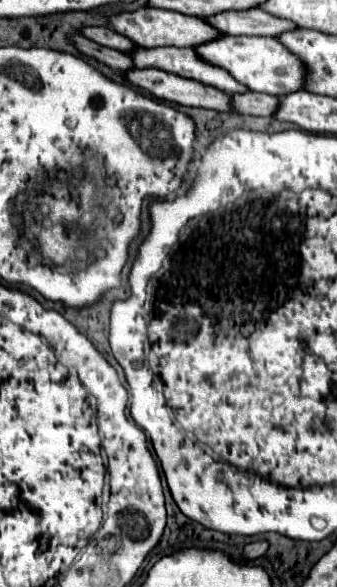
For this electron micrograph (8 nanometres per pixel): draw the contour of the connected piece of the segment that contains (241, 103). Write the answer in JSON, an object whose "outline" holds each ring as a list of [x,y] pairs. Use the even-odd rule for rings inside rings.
{"outline":[[[261,92],[233,94],[233,112],[251,116],[271,116],[277,108],[277,96],[265,96]]]}

